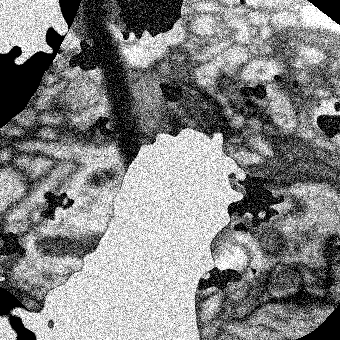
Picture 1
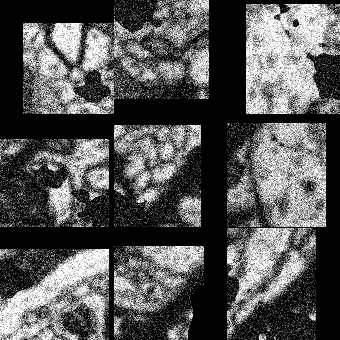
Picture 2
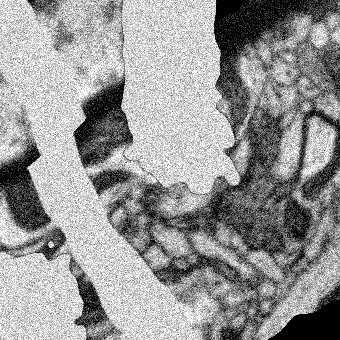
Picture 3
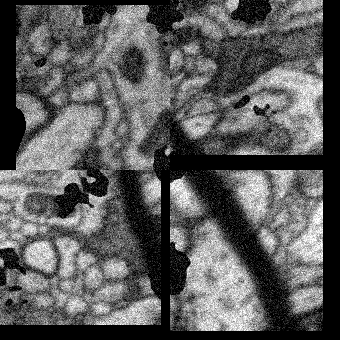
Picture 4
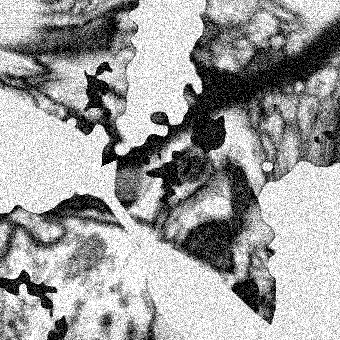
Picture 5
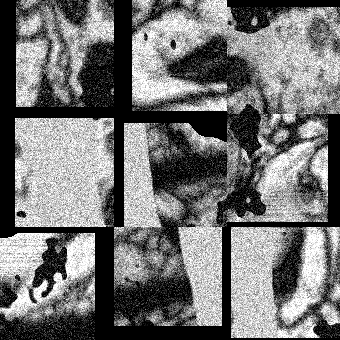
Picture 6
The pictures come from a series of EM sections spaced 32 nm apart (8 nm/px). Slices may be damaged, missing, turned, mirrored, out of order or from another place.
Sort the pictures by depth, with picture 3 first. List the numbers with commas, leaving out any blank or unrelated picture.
3, 2, 5, 6, 4, 1

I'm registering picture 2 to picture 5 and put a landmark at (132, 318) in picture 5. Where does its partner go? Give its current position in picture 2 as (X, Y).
(281, 191)

